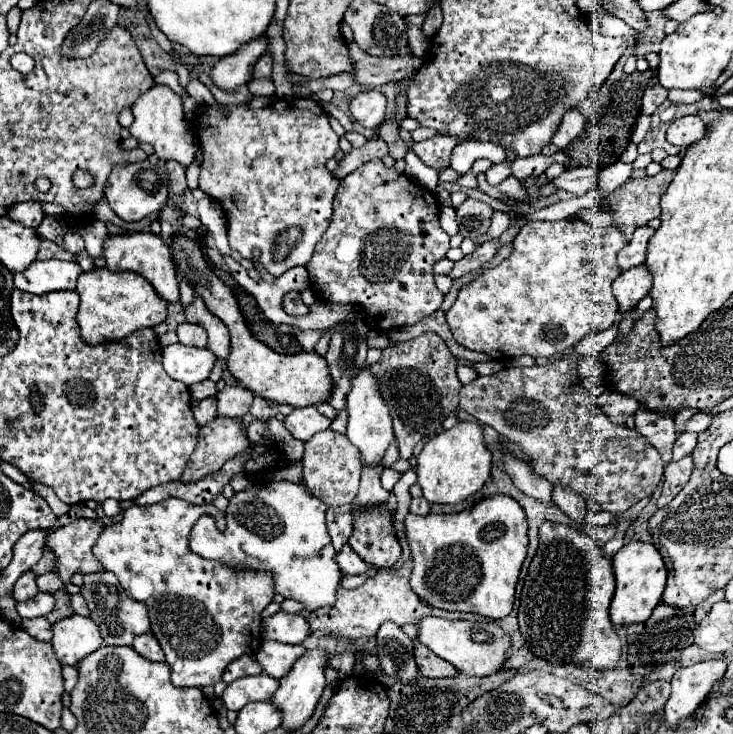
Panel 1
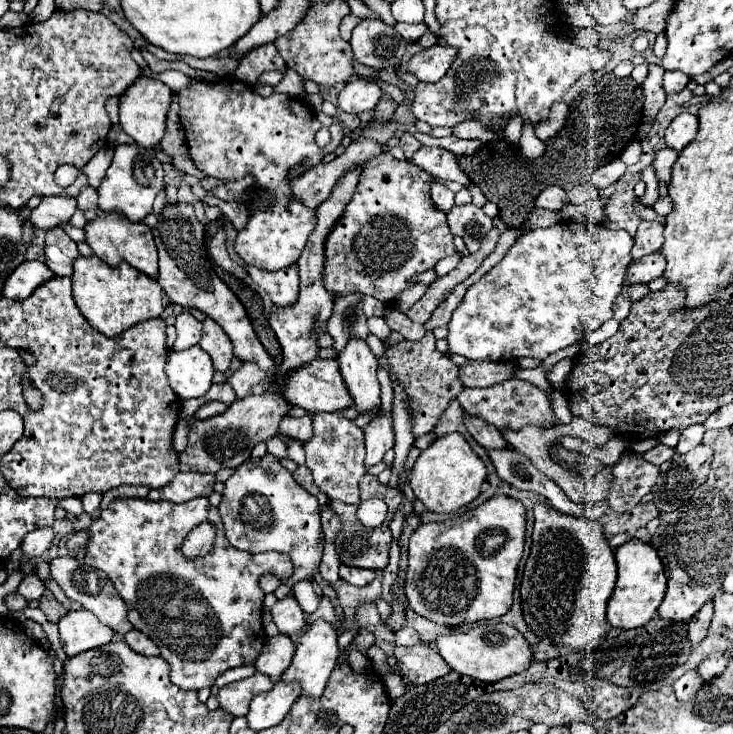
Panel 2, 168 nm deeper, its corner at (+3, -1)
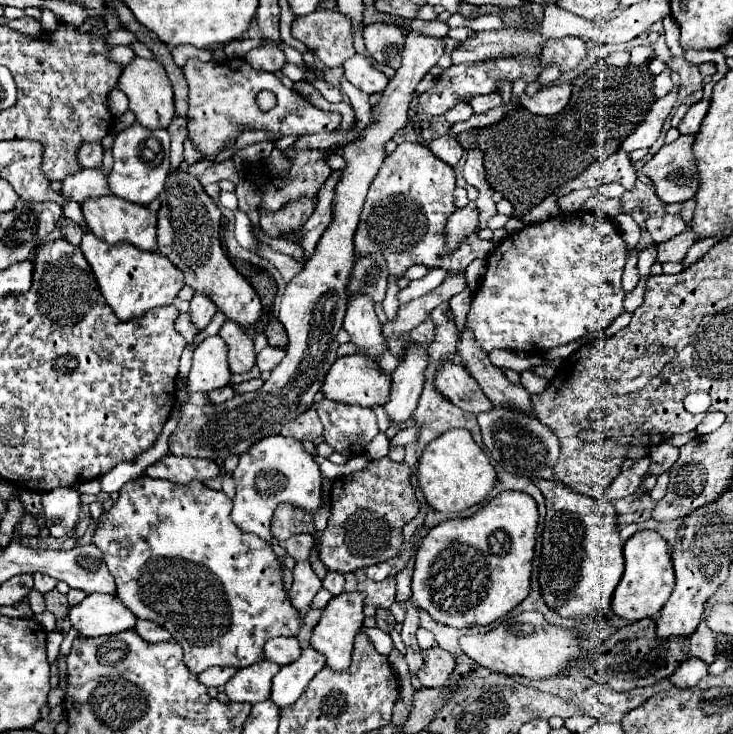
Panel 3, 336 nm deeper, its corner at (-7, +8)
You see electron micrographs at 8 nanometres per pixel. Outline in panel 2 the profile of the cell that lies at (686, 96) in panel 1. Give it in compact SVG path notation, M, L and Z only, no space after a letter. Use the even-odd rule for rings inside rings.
M681 71L665 72L665 92L677 92L683 90L690 81L690 78Z

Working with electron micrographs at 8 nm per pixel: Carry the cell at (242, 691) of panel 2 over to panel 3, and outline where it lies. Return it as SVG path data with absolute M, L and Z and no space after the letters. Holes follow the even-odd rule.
M259 661L251 667L243 667L225 685L225 693L235 703L259 703L269 699L271 679L279 667L271 661Z

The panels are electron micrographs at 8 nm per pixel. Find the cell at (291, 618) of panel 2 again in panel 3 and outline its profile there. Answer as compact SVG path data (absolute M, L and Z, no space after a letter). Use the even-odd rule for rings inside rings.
M297 563L293 569L293 587L289 591L291 605L299 613L305 613L311 607L311 601L319 589L321 589L321 579L313 573L311 565L309 563Z

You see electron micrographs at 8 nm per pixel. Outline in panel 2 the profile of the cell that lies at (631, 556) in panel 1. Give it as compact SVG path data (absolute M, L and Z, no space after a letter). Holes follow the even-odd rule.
M633 538L615 550L615 560L617 560L617 584L609 598L607 622L617 628L639 628L651 618L655 618L655 612L665 596L667 578L661 558L657 556L651 544Z

